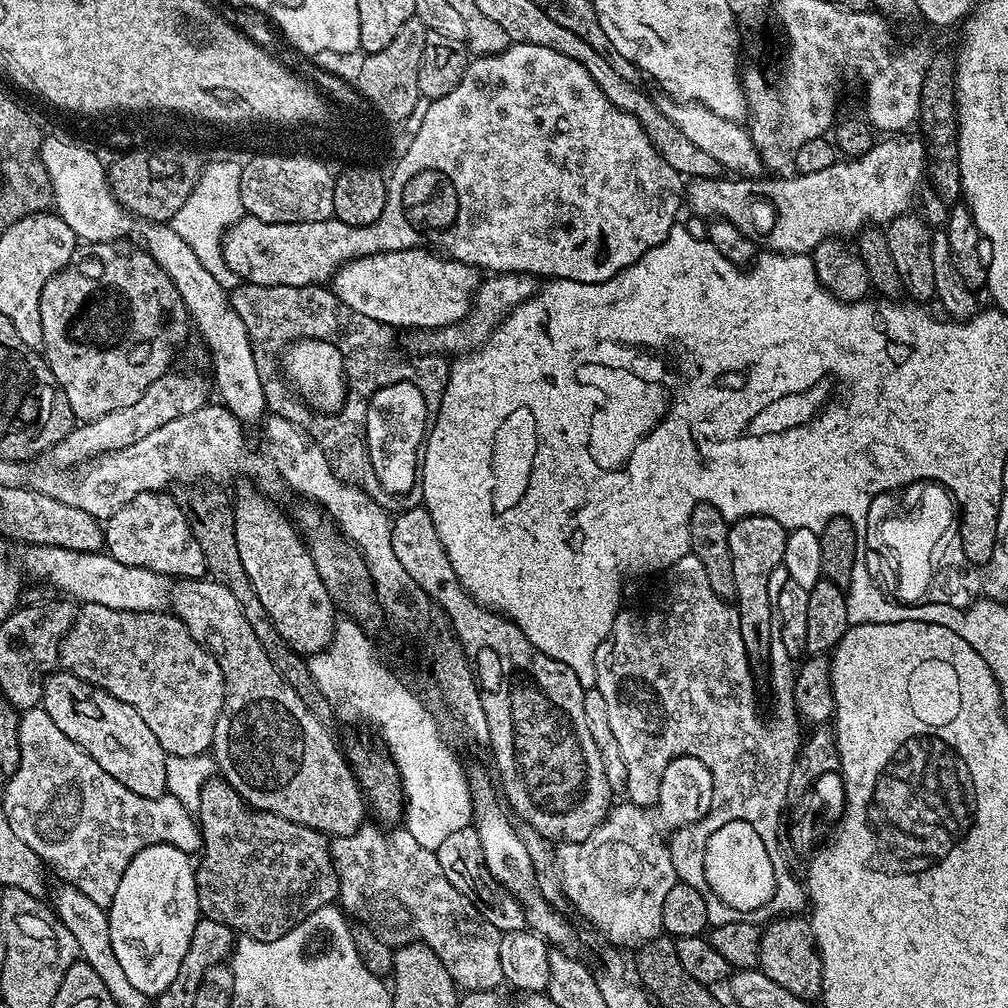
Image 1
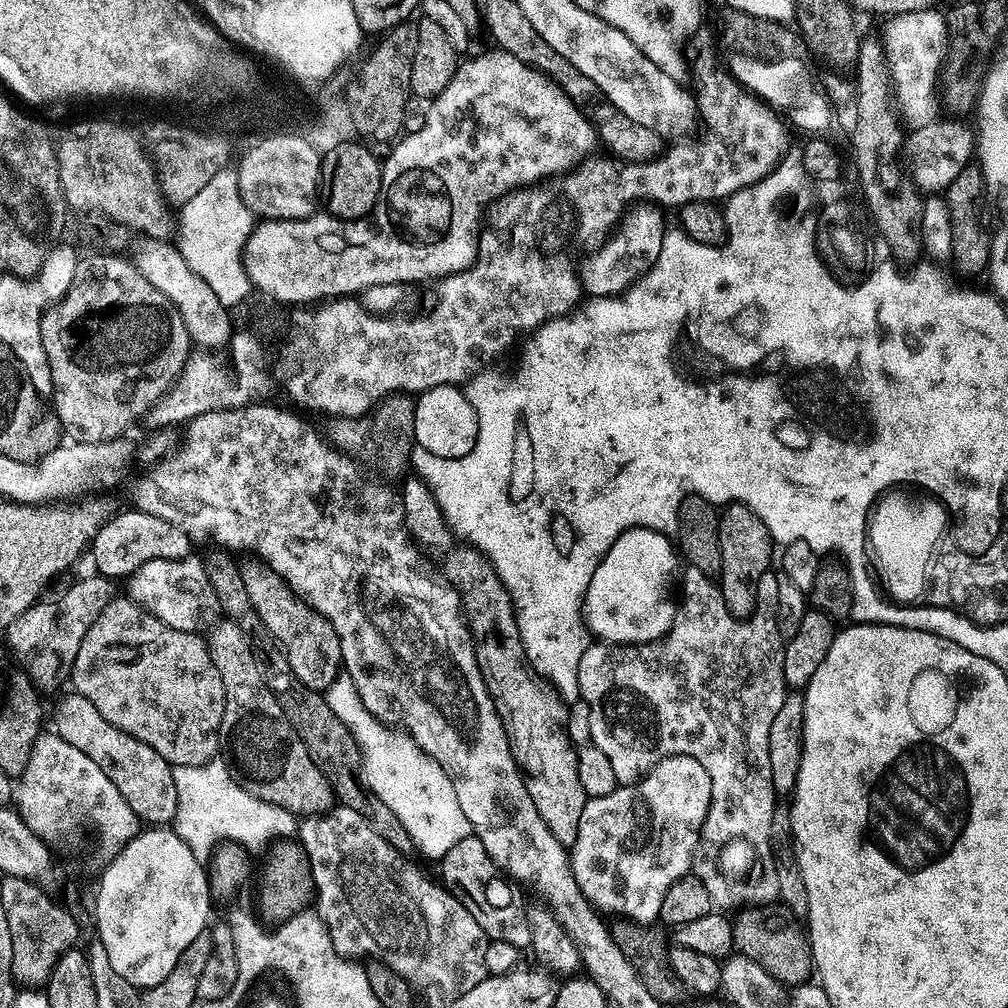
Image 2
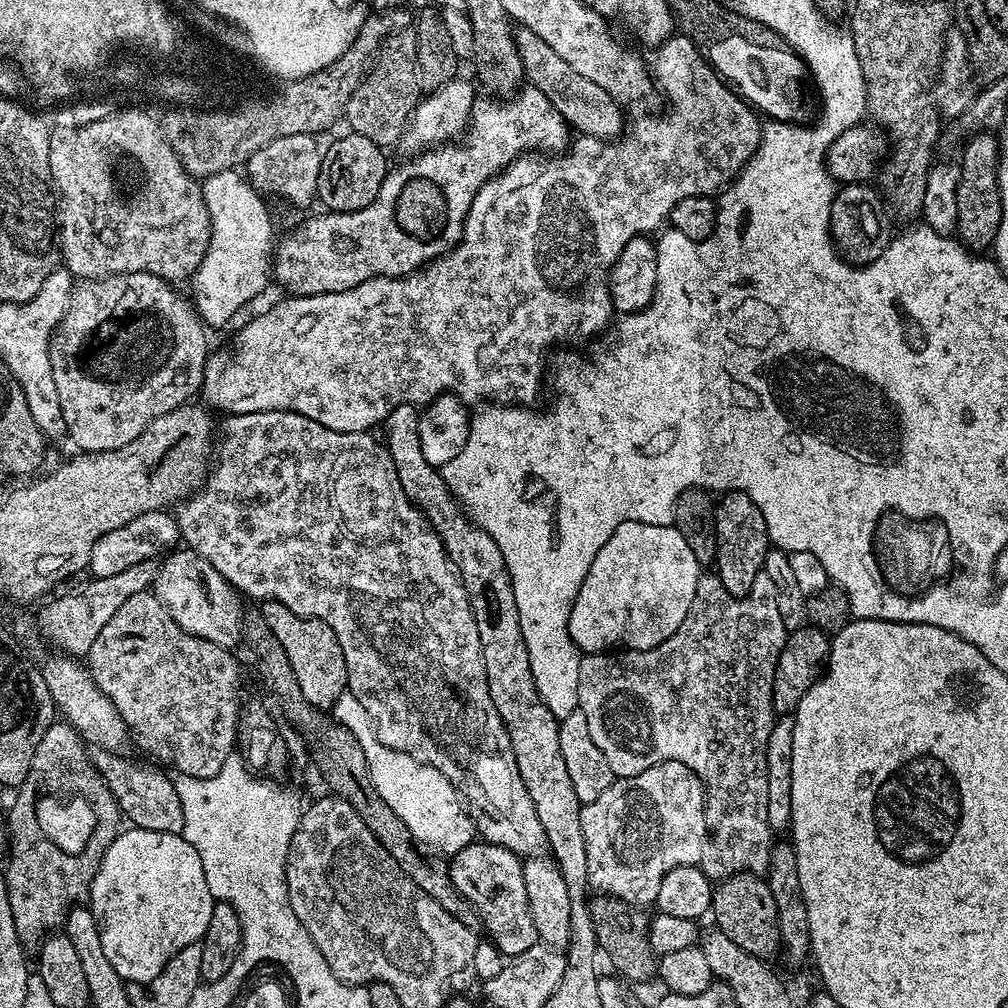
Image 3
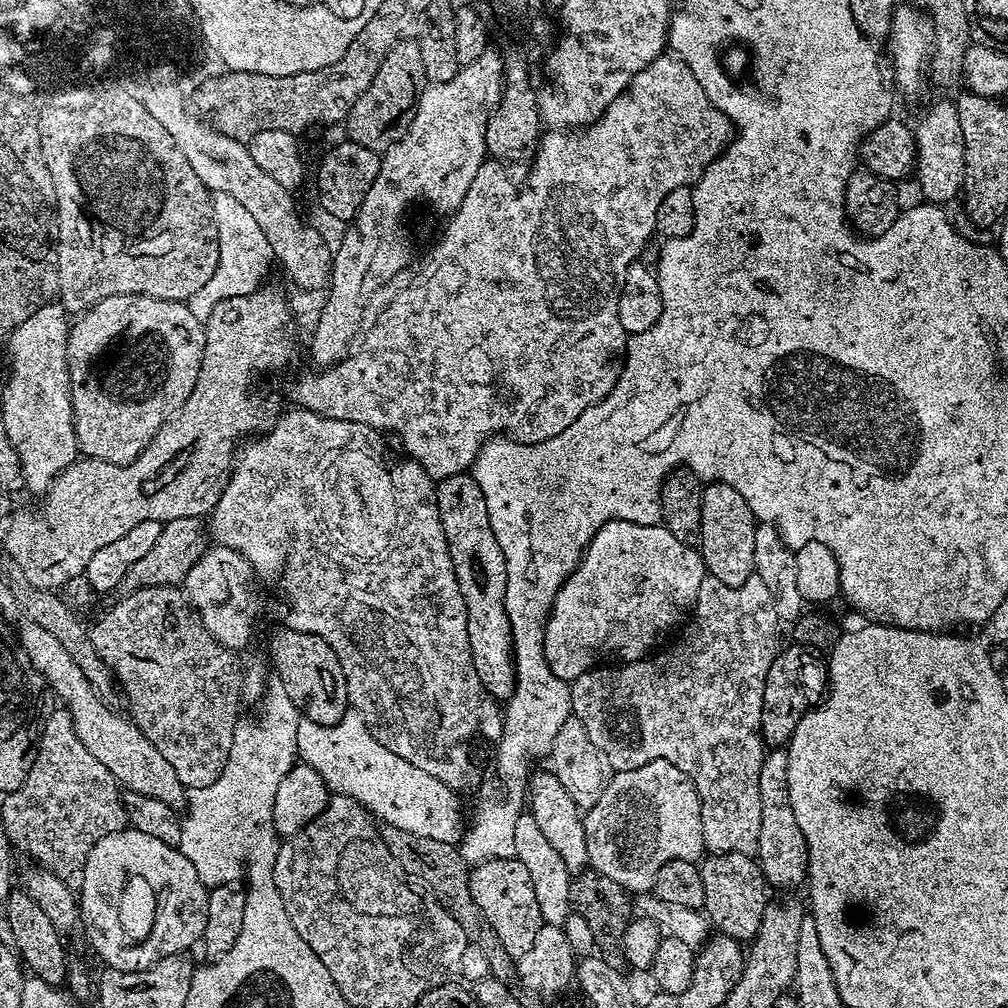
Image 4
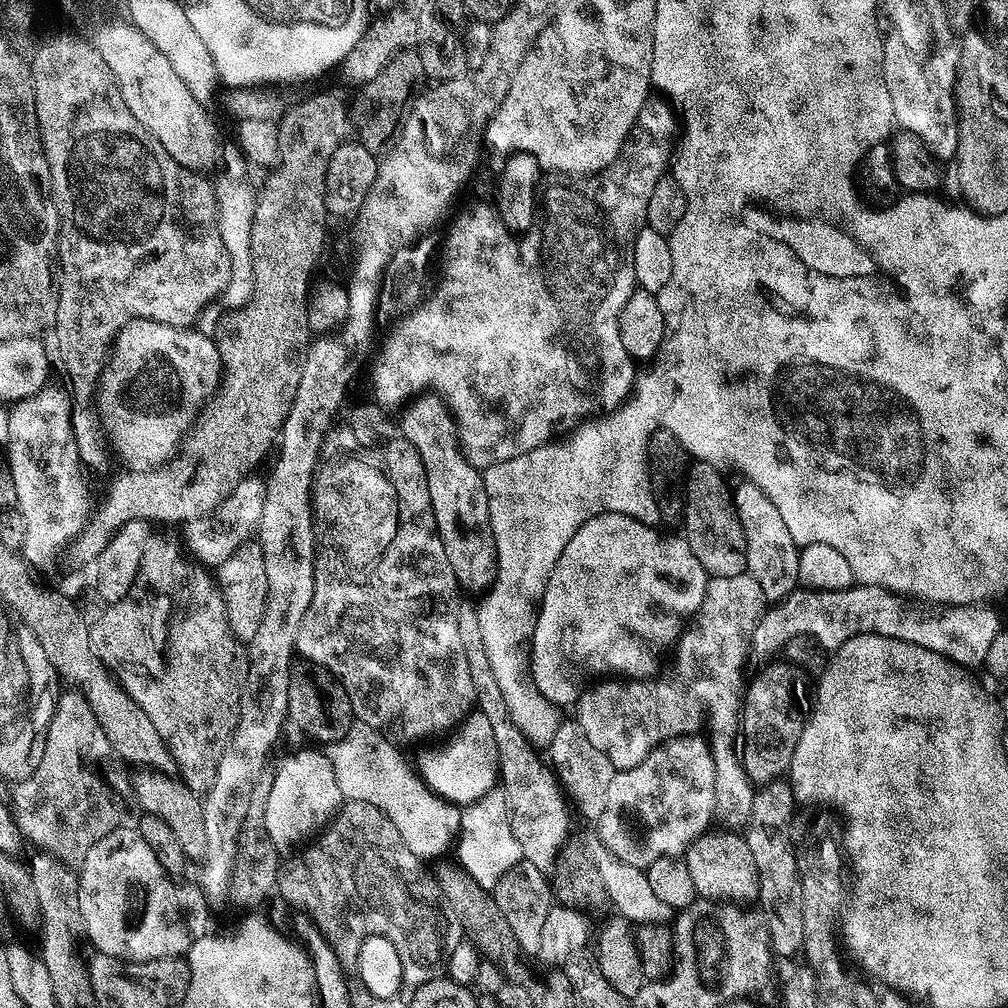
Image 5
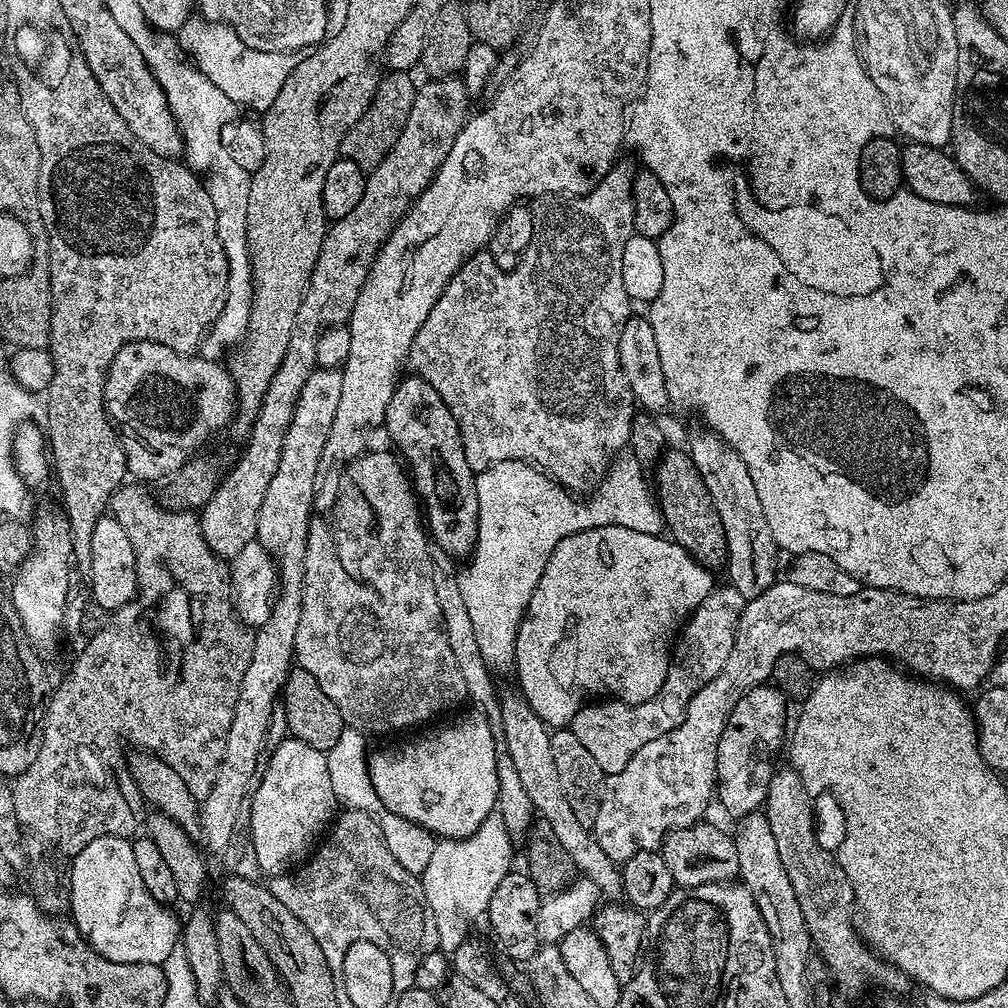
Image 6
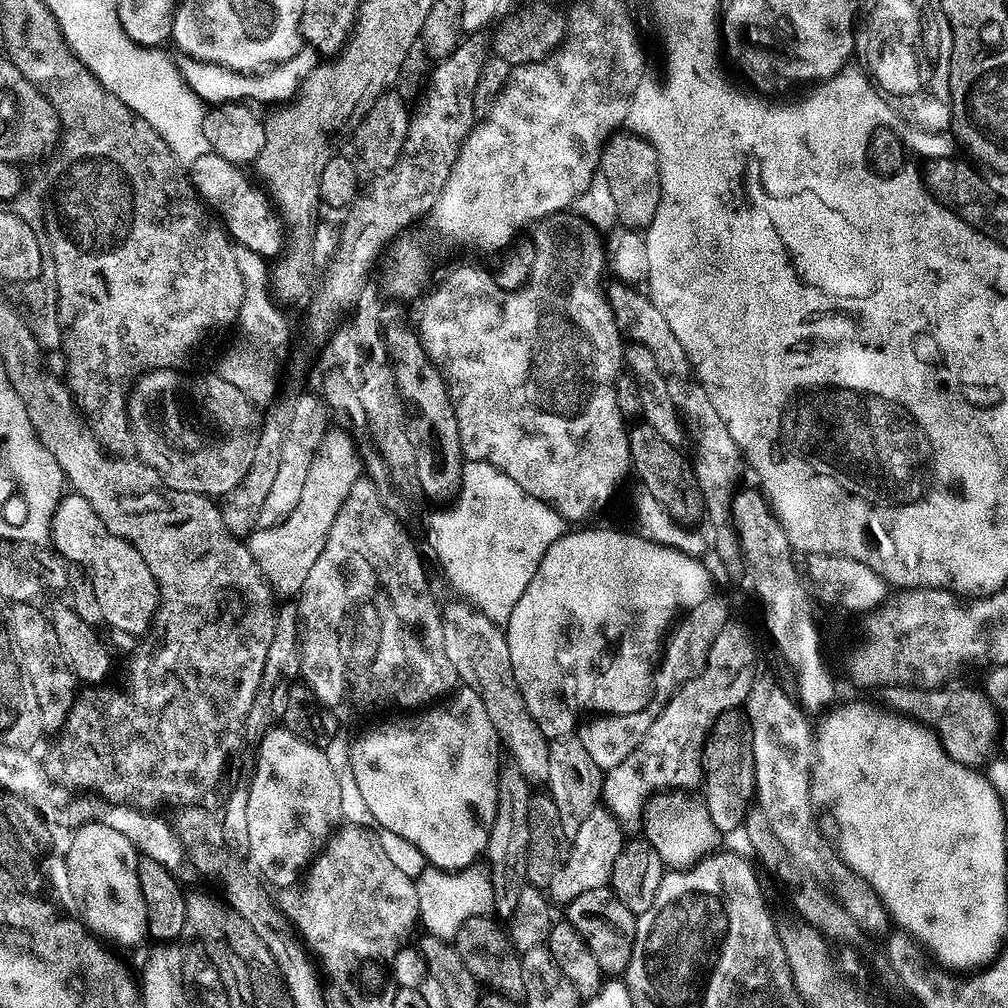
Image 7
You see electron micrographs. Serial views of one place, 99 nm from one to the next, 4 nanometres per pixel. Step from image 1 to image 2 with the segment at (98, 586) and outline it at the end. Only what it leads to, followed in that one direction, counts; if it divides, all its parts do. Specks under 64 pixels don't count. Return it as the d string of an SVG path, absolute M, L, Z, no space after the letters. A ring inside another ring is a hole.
M189 554L185 560L158 558L154 562L146 562L127 577L126 584L127 599L133 600L137 606L154 614L154 618L166 622L166 626L187 632L196 632L199 629L204 595L207 597L210 592L204 561L199 555L196 557L196 554Z

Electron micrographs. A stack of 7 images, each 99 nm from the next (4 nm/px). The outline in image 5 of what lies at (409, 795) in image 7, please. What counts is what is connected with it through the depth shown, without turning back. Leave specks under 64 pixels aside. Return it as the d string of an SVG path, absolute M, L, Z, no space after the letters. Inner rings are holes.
M479 710L469 712L463 724L444 742L441 748L432 748L429 752L422 753L420 764L418 763L418 775L432 791L454 805L467 806L497 785L500 775L498 747L484 713Z

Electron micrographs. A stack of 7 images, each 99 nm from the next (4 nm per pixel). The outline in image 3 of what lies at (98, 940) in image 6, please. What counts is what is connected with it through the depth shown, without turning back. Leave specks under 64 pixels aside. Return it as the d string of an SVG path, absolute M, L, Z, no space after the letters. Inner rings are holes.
M135 826L121 831L106 850L90 885L90 907L102 938L102 950L110 966L114 966L128 984L149 984L162 974L166 962L170 962L178 950L204 939L213 903L210 886L206 886L206 874L202 874L202 858L198 858L198 850L194 850L183 835L162 834Z

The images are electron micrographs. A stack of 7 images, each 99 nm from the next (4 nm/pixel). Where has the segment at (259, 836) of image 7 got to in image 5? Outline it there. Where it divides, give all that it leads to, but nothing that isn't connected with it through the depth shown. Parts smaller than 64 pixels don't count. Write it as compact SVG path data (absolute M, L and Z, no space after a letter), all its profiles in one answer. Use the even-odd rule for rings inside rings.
M323 751L296 752L280 765L276 764L274 769L274 784L266 805L265 829L277 850L295 849L311 841L339 812L342 797L338 780L334 778L334 768Z

